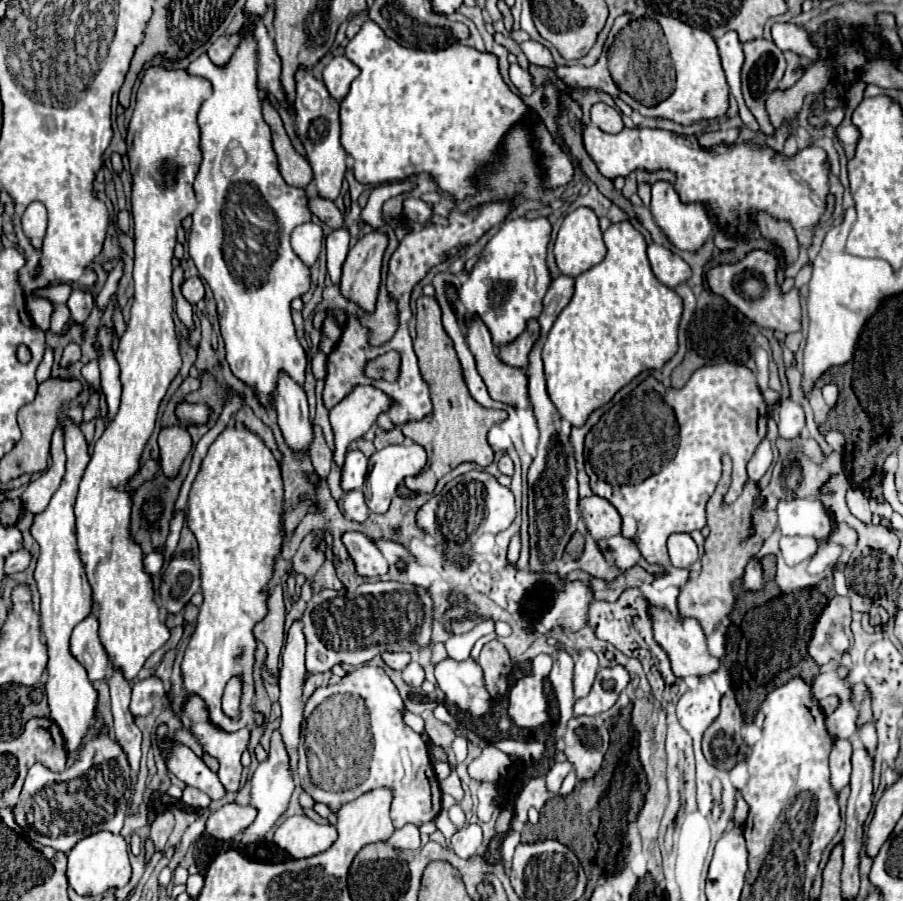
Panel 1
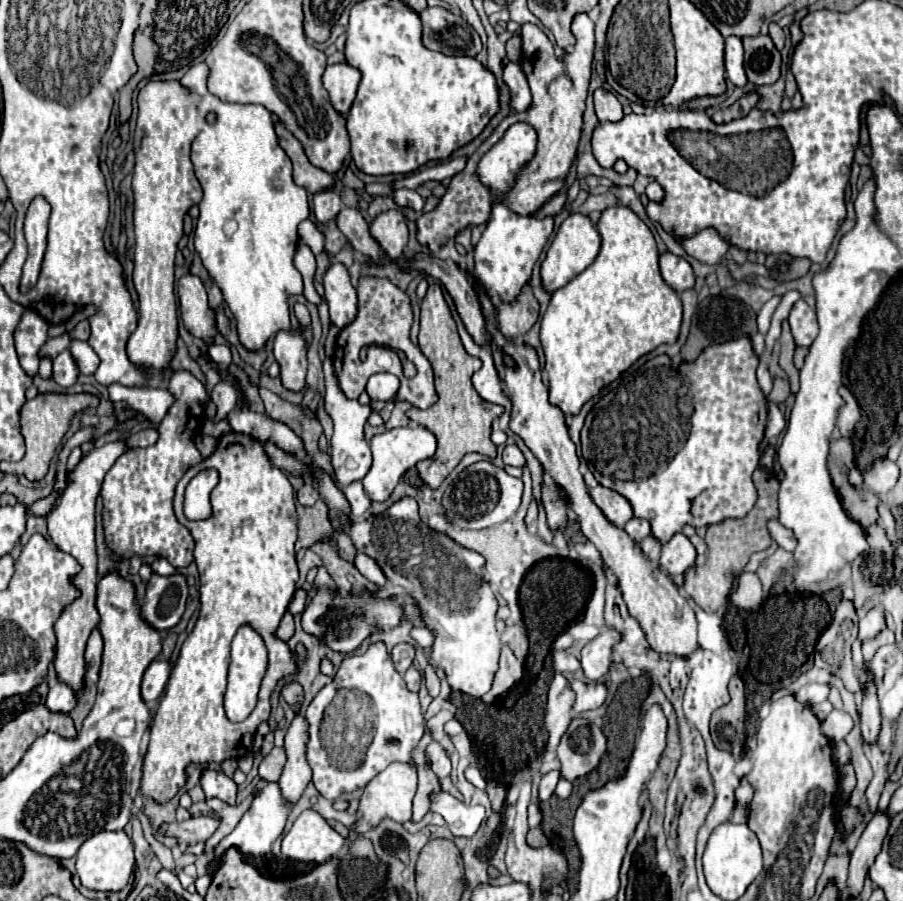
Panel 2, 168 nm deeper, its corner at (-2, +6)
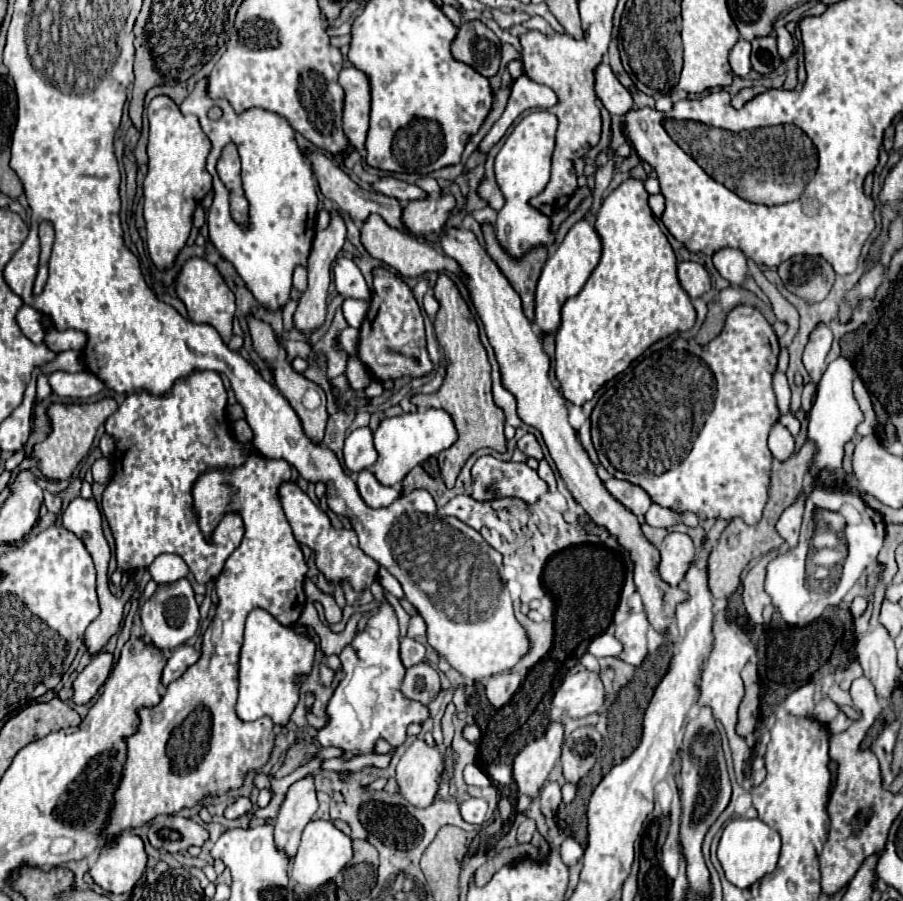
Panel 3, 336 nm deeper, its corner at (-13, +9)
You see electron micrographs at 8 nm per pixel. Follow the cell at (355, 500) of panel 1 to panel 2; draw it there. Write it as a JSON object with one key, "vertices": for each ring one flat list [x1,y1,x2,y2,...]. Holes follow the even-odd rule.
{"vertices":[[352,482,352,484,344,490,344,496,346,496,346,500,350,502,350,508,352,508,352,514,354,514,354,516,364,514,364,512,370,508,370,504,372,504,372,500,366,496,366,492,364,492,364,488,362,488,362,482]]}

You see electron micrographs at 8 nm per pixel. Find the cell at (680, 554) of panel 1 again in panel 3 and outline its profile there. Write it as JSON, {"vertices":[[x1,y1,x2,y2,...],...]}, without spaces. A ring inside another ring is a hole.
{"vertices":[[669,533,659,547,659,553,661,553,659,563,661,579,677,587,683,581,683,575,695,557,693,541,685,533]]}

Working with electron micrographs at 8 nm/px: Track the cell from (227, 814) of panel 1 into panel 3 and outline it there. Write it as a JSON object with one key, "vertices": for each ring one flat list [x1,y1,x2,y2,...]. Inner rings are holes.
{"vertices":[[167,815,149,827,147,837,155,849,177,853,177,851,189,849,191,845,201,847,207,841,209,833,205,831,203,825,191,819,185,819,179,815]]}

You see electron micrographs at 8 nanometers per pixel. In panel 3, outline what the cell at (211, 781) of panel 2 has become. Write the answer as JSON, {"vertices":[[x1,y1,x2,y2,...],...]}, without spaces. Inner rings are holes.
{"vertices":[[239,797,231,807,225,809,225,817,227,819,237,819,237,817,243,817,243,815,251,813,251,809,253,809,251,801,247,797]]}

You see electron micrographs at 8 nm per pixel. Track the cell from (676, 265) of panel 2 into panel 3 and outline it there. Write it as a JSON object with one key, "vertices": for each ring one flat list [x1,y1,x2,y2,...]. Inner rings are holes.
{"vertices":[[693,261,679,263,679,281,691,299,703,297,711,289,709,273,703,269,703,265]]}

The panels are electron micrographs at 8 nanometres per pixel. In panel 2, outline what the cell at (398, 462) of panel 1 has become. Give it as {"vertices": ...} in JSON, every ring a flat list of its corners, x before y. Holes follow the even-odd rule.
{"vertices":[[418,426,418,428,394,428,394,430,386,430,384,434,374,436,370,440,370,448,372,448,374,462,372,462,370,472,364,476,362,484,364,484,364,490,370,496,370,500,382,502,382,500,390,498,390,494,394,492,396,484,400,482,400,478,404,476,406,470,410,470,418,462,434,456,436,438,430,430,426,430,422,426]]}

